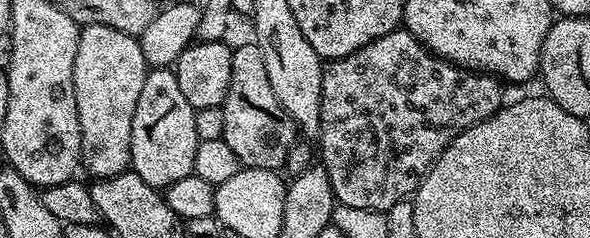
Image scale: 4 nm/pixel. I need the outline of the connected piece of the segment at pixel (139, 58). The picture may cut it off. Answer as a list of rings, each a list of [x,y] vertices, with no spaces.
[[[101,24],[80,29],[73,88],[81,120],[81,162],[92,179],[112,178],[130,167],[133,112],[137,112],[137,99],[141,97],[148,69],[138,38]]]

